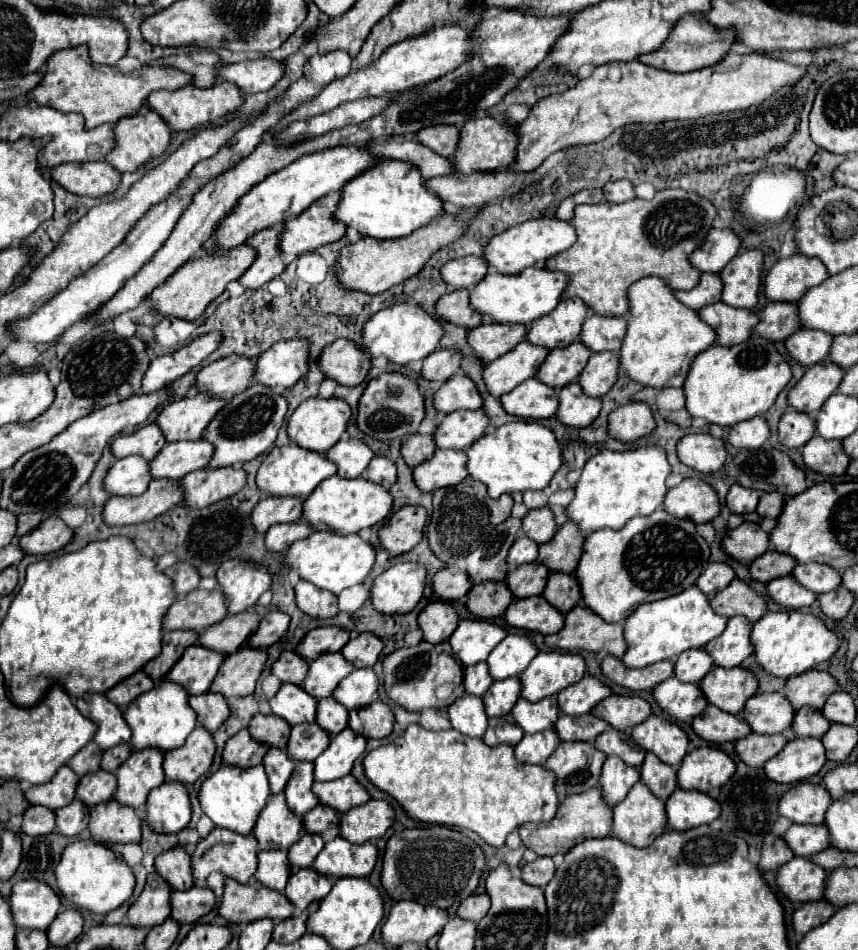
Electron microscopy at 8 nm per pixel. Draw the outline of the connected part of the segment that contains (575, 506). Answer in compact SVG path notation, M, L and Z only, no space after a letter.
M658 446L636 448L628 452L602 450L592 456L574 486L574 500L566 506L566 518L574 522L584 536L590 532L612 528L620 530L634 516L648 516L662 506L666 496L664 480L670 474L666 452Z

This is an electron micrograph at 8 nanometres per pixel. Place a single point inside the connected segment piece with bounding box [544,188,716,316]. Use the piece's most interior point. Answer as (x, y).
(617, 244)

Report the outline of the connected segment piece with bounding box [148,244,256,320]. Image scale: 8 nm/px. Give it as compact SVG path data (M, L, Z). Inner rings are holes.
M240 244L240 248L228 248L224 256L208 256L208 252L202 252L198 258L186 262L182 268L178 268L162 286L158 286L148 298L154 302L156 310L164 316L176 316L184 320L196 320L204 314L208 304L216 300L226 284L230 280L238 280L246 268L256 260L256 250L252 250L250 244Z

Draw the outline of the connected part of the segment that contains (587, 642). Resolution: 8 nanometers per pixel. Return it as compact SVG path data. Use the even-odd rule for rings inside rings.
M574 606L566 614L564 628L552 636L546 636L544 644L548 648L562 650L562 652L594 652L594 654L606 652L606 654L612 654L616 658L622 658L622 654L626 652L626 642L622 638L622 624L608 624L584 606Z

